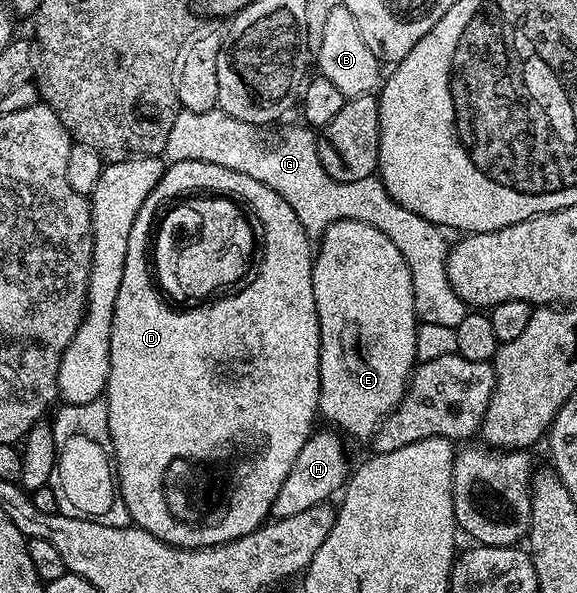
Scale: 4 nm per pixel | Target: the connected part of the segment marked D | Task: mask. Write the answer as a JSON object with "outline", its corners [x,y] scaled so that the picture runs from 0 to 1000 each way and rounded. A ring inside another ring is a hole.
{"outline":[[[303,272],[298,273],[288,283],[286,293],[279,297],[276,302],[276,309],[267,315],[262,322],[262,329],[255,329],[255,336],[248,342],[248,349],[241,356],[241,363],[234,369],[234,383],[227,383],[227,403],[220,410],[220,430],[234,430],[234,427],[251,427],[251,386],[258,386],[258,364],[262,363],[262,356],[265,356],[265,346],[272,346],[272,339],[286,339],[286,332],[300,332],[300,325],[314,325],[314,319],[336,319],[343,329],[367,329],[376,319],[397,319],[397,325],[411,325],[411,332],[425,332],[425,339],[432,339],[432,346],[438,346],[438,352],[445,352],[445,366],[452,366],[452,373],[459,373],[459,400],[466,400],[466,427],[459,427],[459,454],[452,454],[452,469],[447,472],[445,481],[438,481],[437,486],[430,486],[426,492],[416,492],[416,501],[406,503],[400,506],[388,506],[386,511],[362,511],[354,518],[340,518],[328,521],[317,531],[302,531],[302,528],[288,528],[284,521],[277,518],[267,518],[263,513],[256,514],[256,511],[244,511],[241,504],[234,504],[234,501],[203,501],[203,509],[199,511],[199,524],[196,526],[196,543],[192,545],[192,558],[189,563],[192,565],[192,585],[189,587],[189,644],[182,649],[182,661],[179,664],[179,675],[185,680],[185,713],[189,715],[185,725],[185,744],[191,744],[196,749],[196,761],[192,754],[192,771],[199,781],[227,781],[227,777],[234,777],[234,788],[237,791],[244,791],[248,784],[255,784],[255,781],[279,781],[279,788],[286,788],[288,777],[293,777],[293,771],[300,771],[303,766],[300,764],[300,757],[303,757],[303,744],[307,740],[314,740],[317,734],[324,734],[324,727],[328,727],[328,734],[341,734],[341,730],[355,730],[355,744],[362,744],[362,740],[369,740],[373,734],[380,734],[383,730],[383,740],[390,740],[392,727],[407,727],[411,723],[411,717],[438,717],[438,723],[452,723],[452,730],[459,730],[459,737],[466,737],[466,764],[452,764],[452,771],[445,771],[445,784],[428,784],[428,825],[414,825],[411,830],[411,838],[404,838],[404,845],[397,845],[397,853],[392,858],[383,858],[383,865],[376,865],[376,872],[369,872],[369,879],[362,879],[362,885],[355,885],[355,892],[321,892],[321,885],[307,885],[307,879],[300,879],[300,889],[293,889],[293,885],[282,885],[282,872],[286,872],[286,879],[295,879],[295,872],[289,872],[289,862],[286,868],[276,868],[276,872],[265,872],[265,882],[258,885],[258,889],[246,889],[248,895],[255,895],[262,902],[269,902],[269,909],[276,909],[282,916],[289,916],[291,919],[302,919],[303,922],[310,922],[312,926],[364,926],[369,919],[390,919],[397,912],[406,912],[407,909],[414,909],[421,902],[435,902],[442,894],[452,890],[454,885],[461,884],[468,877],[470,867],[473,863],[473,850],[477,848],[477,835],[484,835],[484,821],[490,815],[494,808],[497,808],[497,794],[504,794],[504,781],[511,781],[511,771],[518,767],[518,761],[525,761],[525,747],[532,747],[532,740],[542,735],[546,728],[546,718],[542,718],[542,708],[551,708],[553,703],[553,678],[556,673],[556,641],[553,639],[553,612],[556,610],[556,567],[553,565],[553,538],[549,536],[549,519],[546,518],[546,491],[542,489],[542,444],[546,438],[546,420],[544,415],[536,415],[536,406],[539,406],[537,395],[530,393],[529,384],[522,381],[518,376],[518,369],[511,363],[511,356],[504,356],[504,349],[497,342],[497,336],[490,336],[482,325],[477,322],[470,322],[470,315],[463,315],[456,309],[449,309],[449,302],[435,302],[435,295],[414,295],[414,288],[400,288],[393,282],[373,282],[373,275],[352,275],[350,272]],[[438,629],[447,629],[452,634],[452,676],[425,676],[425,661],[432,656],[432,648],[438,642]]]}

